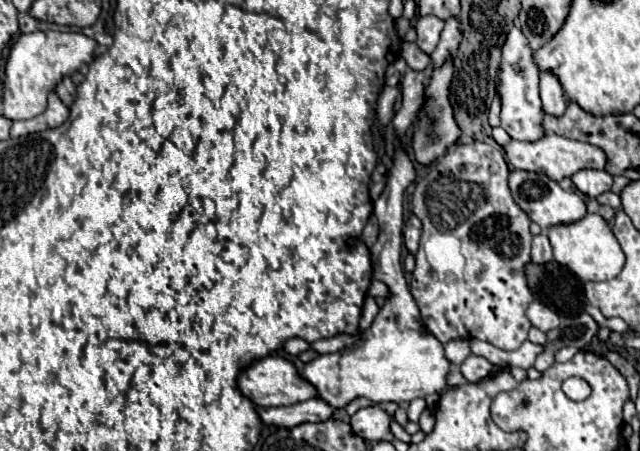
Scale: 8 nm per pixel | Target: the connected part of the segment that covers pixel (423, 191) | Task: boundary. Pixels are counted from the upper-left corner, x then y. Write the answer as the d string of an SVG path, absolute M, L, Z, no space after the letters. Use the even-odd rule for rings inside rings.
M475 141L475 143L471 143L471 145L457 145L457 147L453 147L453 151L447 151L447 155L445 155L443 159L439 159L439 161L429 169L427 177L421 179L421 181L417 183L417 187L415 187L415 193L413 193L413 201L411 201L411 203L413 203L413 213L415 213L415 215L421 219L421 223L423 223L423 235L421 235L419 251L417 251L417 255L415 255L417 265L415 265L413 279L411 279L411 293L413 293L413 297L415 297L415 301L417 301L419 309L421 309L421 319L423 319L423 323L425 323L427 331L433 333L441 343L447 343L447 341L457 339L457 337L461 337L461 339L481 339L481 341L489 341L491 345L495 345L495 347L499 347L499 349L513 351L513 349L519 349L519 347L521 347L521 343L527 339L527 331L531 329L531 323L529 323L529 319L525 317L525 311L527 311L529 303L533 301L533 293L531 293L531 289L529 289L529 285L527 285L527 279L525 279L525 265L531 261L531 239L533 239L533 235L531 235L531 231L529 231L529 217L517 207L517 203L515 203L513 197L511 197L511 191L509 191L509 185L507 185L507 177L509 177L509 167L507 167L507 163L505 163L505 157L503 157L497 149L493 149L491 145ZM433 233L451 233L455 239L461 241L461 255L465 257L465 267L463 267L463 273L461 273L459 277L443 277L443 279L441 279L441 277L437 275L437 271L429 265L423 245L425 245L425 241L427 241Z

